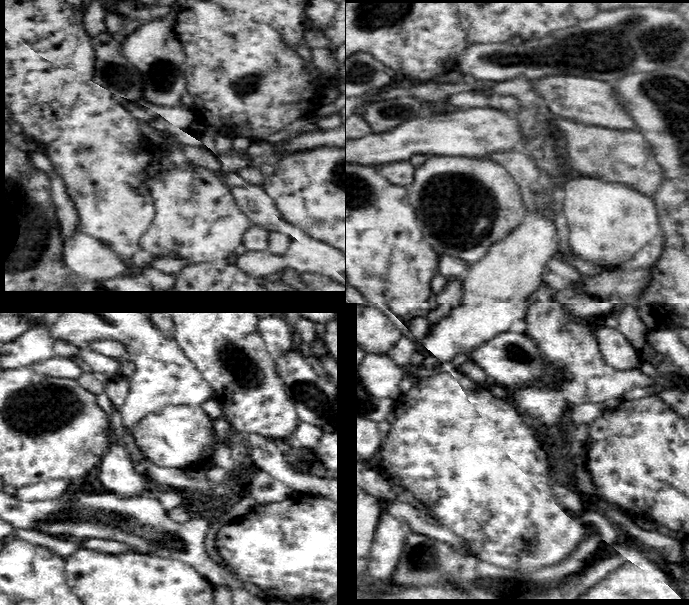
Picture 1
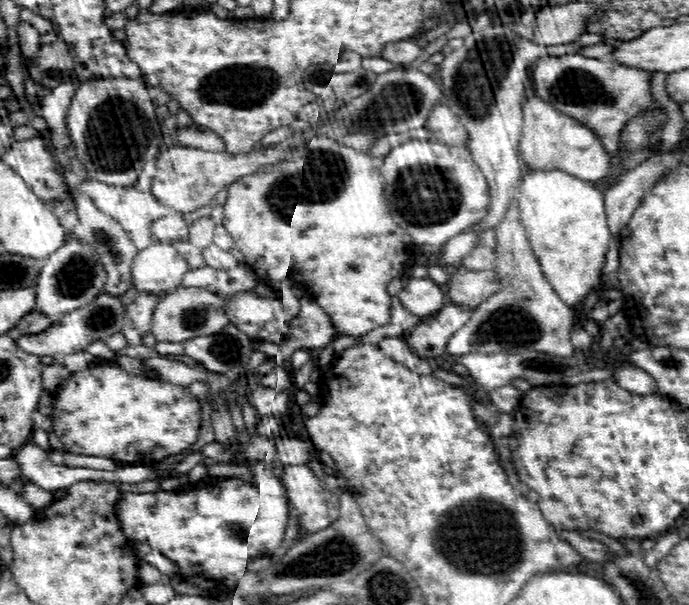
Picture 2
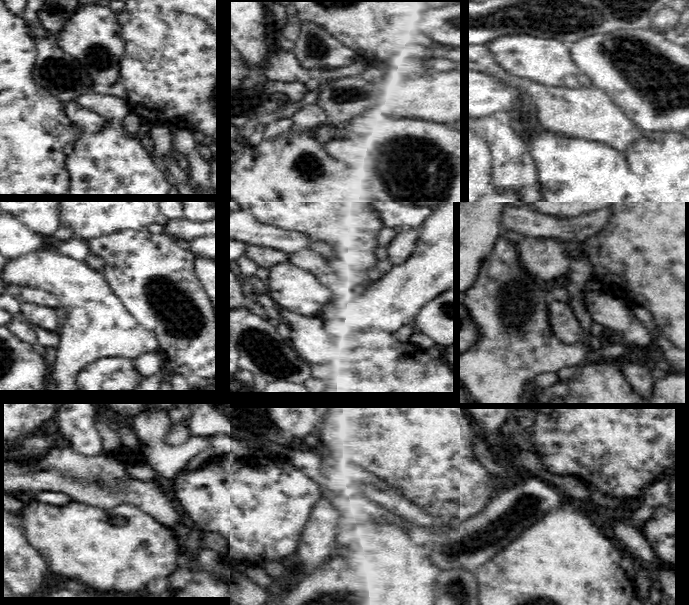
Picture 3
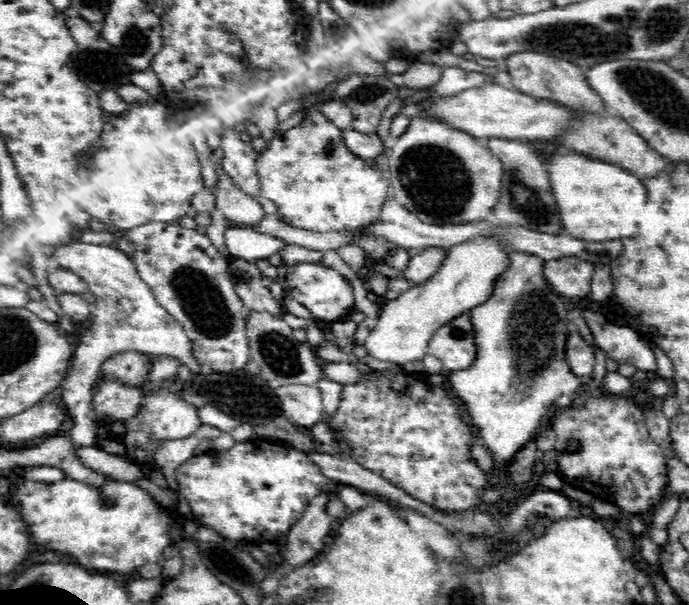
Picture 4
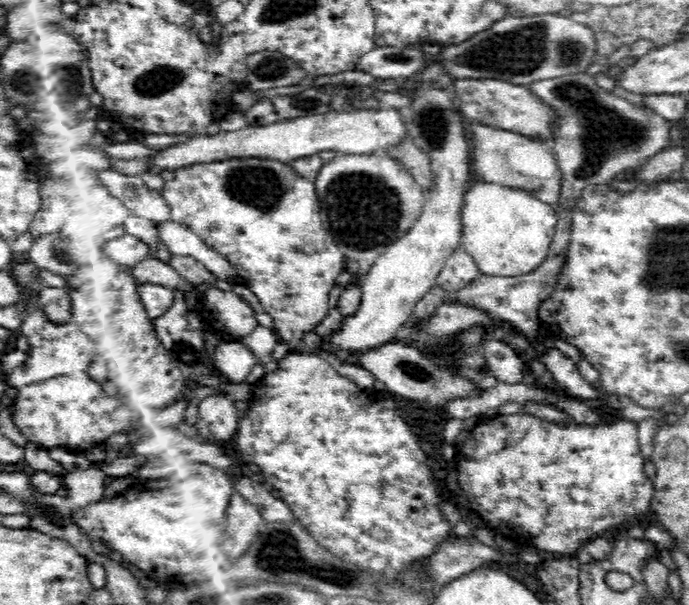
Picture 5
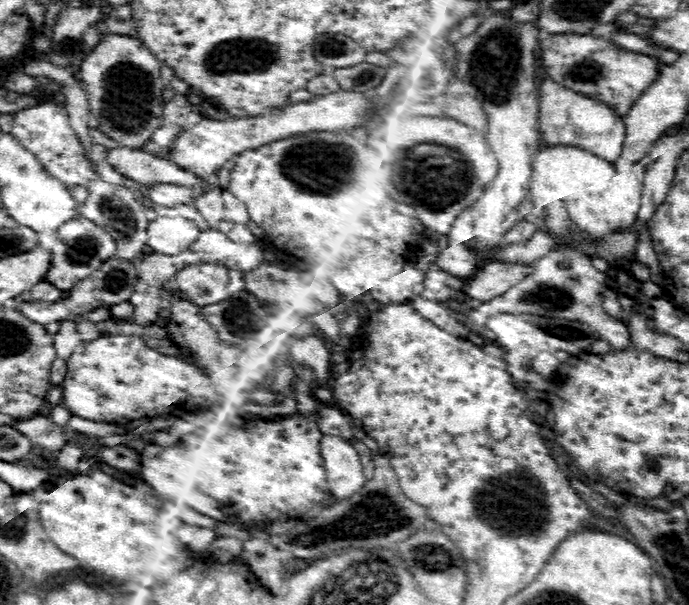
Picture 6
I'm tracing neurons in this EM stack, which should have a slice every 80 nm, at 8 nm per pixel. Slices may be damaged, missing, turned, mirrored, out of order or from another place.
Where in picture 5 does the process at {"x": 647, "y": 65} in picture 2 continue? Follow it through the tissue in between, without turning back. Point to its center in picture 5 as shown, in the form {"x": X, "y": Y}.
{"x": 686, "y": 65}

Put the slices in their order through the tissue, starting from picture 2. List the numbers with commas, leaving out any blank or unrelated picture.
2, 6, 5, 1, 3, 4

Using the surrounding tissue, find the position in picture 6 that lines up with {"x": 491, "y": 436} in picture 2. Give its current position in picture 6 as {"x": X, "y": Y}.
{"x": 525, "y": 403}

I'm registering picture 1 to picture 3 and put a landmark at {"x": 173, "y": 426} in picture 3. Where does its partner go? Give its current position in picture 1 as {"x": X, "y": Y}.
{"x": 217, "y": 475}

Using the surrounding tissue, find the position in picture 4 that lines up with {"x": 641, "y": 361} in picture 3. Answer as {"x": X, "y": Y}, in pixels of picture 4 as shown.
{"x": 651, "y": 393}

